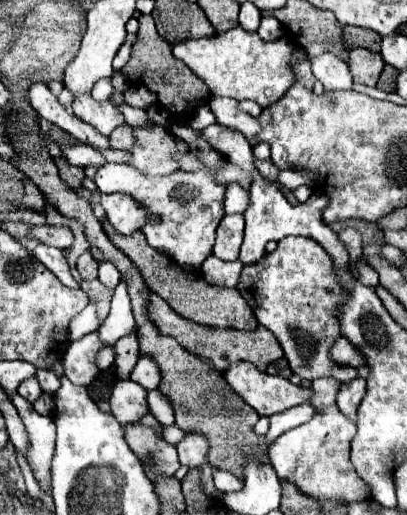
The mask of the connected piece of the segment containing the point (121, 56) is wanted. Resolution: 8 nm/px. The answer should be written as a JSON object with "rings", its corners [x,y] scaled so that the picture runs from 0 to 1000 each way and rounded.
{"rings":[[[305,83],[280,111],[280,138],[295,138],[300,126],[310,126],[310,118],[319,115],[319,103],[324,103],[324,83]]]}

